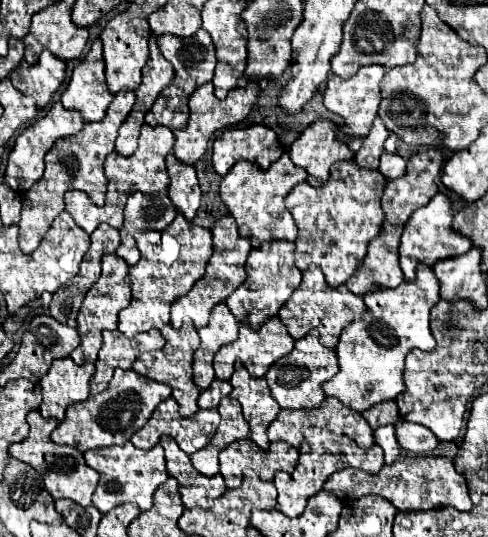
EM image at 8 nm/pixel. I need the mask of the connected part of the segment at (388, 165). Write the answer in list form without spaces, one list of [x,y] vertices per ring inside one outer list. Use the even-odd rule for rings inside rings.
[[[384,152],[382,154],[382,162],[380,162],[380,172],[392,180],[392,178],[400,178],[406,174],[406,162],[398,156],[398,154],[390,154],[390,152]]]

